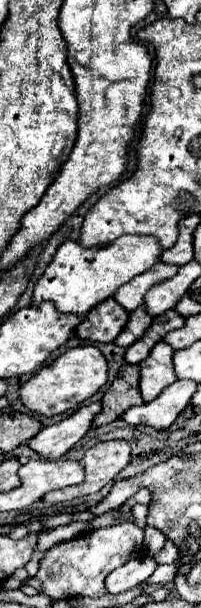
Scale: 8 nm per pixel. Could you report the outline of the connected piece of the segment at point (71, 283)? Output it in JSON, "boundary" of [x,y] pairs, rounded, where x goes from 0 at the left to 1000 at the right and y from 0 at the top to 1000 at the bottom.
{"boundary":[[[607,387],[547,403],[458,410],[418,410],[378,396],[338,396],[299,403],[279,423],[229,439],[219,452],[189,459],[159,502],[199,502],[209,495],[259,495],[299,515],[358,515],[418,521],[488,498],[557,488],[597,469],[756,442],[756,436],[796,429],[796,416],[806,410],[786,406],[786,396],[736,387]]]}

